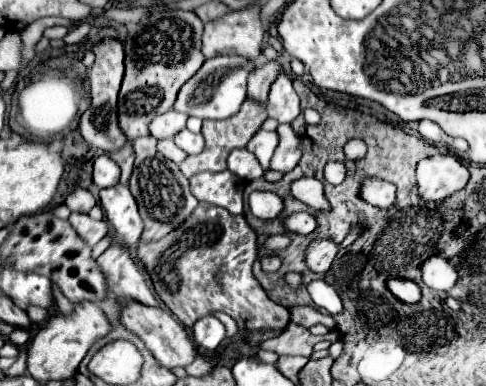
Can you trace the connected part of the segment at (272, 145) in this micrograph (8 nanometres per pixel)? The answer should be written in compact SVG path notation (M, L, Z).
M259 130L247 144L247 150L253 152L259 160L259 164L263 166L263 170L267 172L269 170L269 162L273 158L273 152L277 148L277 142L279 142L279 136L277 132L265 132L265 130Z

